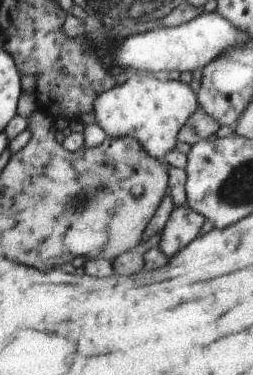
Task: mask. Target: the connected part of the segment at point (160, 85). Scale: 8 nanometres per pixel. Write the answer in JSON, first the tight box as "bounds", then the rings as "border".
{"bounds":[93,71,199,159],"border":[[[132,71],[123,80],[93,101],[97,124],[108,138],[137,139],[151,157],[164,159],[167,153],[175,149],[179,131],[199,108],[196,93],[190,84],[152,73]]]}

